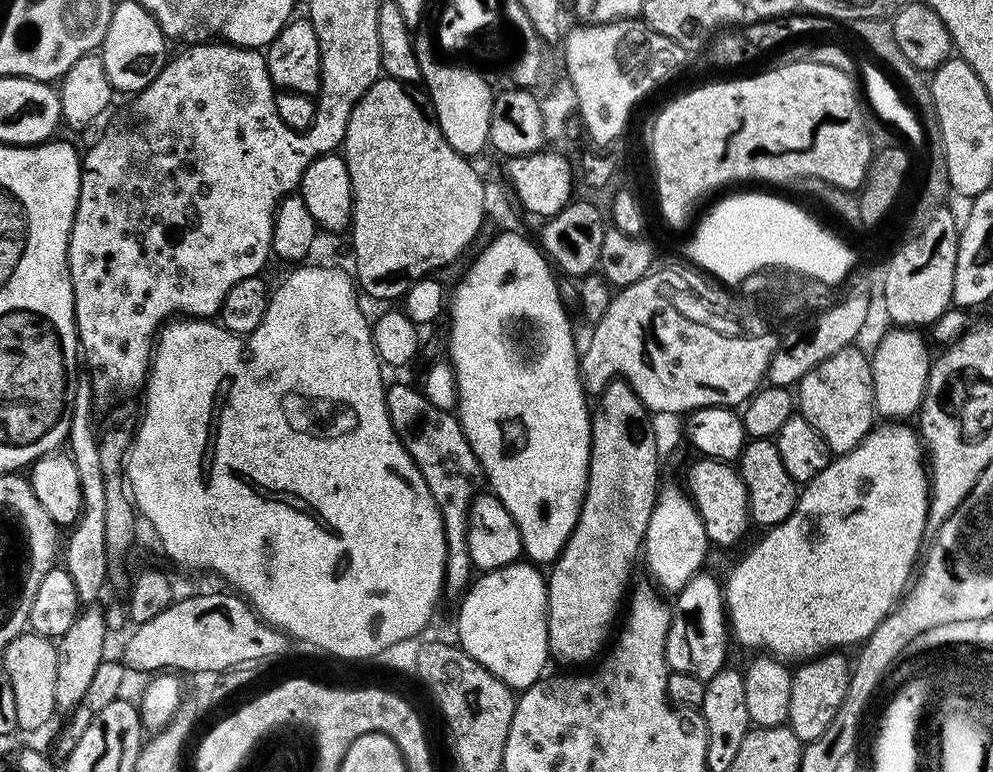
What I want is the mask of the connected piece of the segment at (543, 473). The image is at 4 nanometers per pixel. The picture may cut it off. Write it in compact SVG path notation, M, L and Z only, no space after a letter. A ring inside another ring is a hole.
M501 231L492 240L487 241L483 245L485 247L481 250L480 253L476 256L476 261L469 266L468 269L463 269L462 275L459 279L456 280L454 287L450 292L450 299L446 304L446 320L448 316L448 356L447 359L452 365L452 372L456 375L456 406L455 411L458 413L458 419L462 430L466 434L466 442L470 442L470 450L474 450L474 454L478 458L480 467L482 469L483 479L486 481L487 487L488 484L491 491L494 493L496 499L502 502L502 506L506 506L506 510L510 510L510 514L514 518L514 522L518 526L520 531L520 537L524 543L523 555L527 557L531 563L537 566L551 566L551 564L560 557L560 552L566 546L566 542L570 538L570 534L574 530L574 526L578 522L580 517L580 504L584 500L584 492L588 489L588 459L590 458L591 450L591 430L592 430L592 417L590 415L590 402L588 406L589 397L586 395L584 390L584 383L580 380L580 356L578 355L578 348L576 352L576 336L572 333L572 320L568 317L568 312L564 309L564 300L560 297L560 288L556 285L556 276L557 273L554 271L553 265L550 263L548 256L545 255L543 251L535 243L531 244L524 236L519 236L519 231Z

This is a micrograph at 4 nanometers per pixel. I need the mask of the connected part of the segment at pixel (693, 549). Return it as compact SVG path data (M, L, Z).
M663 485L657 491L657 501L647 523L642 549L648 568L654 576L653 581L668 594L683 591L686 582L703 569L703 564L710 549L710 541L706 534L705 524L698 514L696 504L681 488Z

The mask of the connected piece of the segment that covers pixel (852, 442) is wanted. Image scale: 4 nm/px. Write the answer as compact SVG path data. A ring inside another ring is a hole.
M856 346L838 350L833 356L826 358L826 362L814 366L814 370L810 370L801 378L798 391L800 391L800 396L798 392L799 415L804 416L806 422L810 422L810 426L814 426L814 430L818 430L818 434L822 434L822 438L834 454L854 450L854 446L858 446L858 442L862 442L862 438L866 438L866 434L871 432L877 423L878 413L872 381L872 362L865 353L863 356Z

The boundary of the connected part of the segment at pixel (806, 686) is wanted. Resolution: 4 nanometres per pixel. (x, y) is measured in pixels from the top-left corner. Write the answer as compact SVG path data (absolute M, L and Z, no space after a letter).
M833 650L815 660L801 663L797 667L800 669L791 673L790 706L786 724L801 742L819 738L822 730L826 730L826 726L834 722L834 714L838 714L838 706L842 706L846 698L846 690L852 677L850 660L844 656L847 655Z

